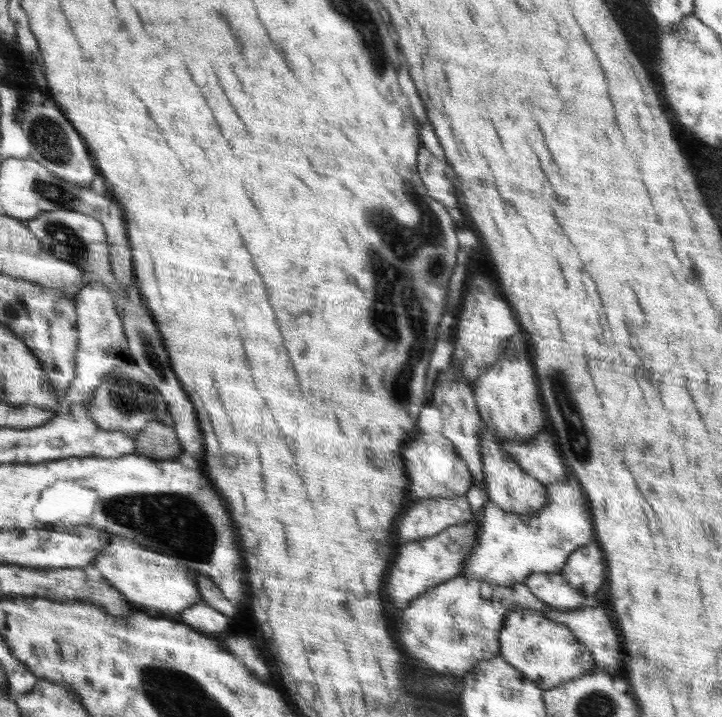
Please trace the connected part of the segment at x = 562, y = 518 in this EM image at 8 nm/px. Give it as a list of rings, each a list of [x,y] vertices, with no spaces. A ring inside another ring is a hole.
[[[570,474],[562,482],[545,483],[545,487],[547,503],[536,514],[514,515],[498,509],[492,502],[483,506],[477,545],[463,562],[460,577],[478,578],[500,586],[523,583],[532,573],[558,573],[574,549],[594,540],[588,502],[578,479]]]

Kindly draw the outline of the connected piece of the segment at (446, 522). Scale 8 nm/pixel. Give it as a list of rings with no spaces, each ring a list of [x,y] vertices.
[[[465,495],[437,497],[408,503],[396,522],[398,542],[421,541],[445,528],[466,524],[473,518]]]

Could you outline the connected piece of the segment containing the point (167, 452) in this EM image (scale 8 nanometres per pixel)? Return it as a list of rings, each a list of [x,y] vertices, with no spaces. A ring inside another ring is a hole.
[[[150,421],[146,428],[134,434],[135,452],[151,459],[175,459],[183,452],[175,428]]]

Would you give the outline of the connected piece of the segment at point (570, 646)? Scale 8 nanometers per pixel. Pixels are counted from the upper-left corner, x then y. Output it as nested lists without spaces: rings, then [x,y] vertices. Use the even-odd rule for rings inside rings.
[[[512,609],[509,616],[505,618],[502,630],[499,634],[499,656],[514,669],[520,670],[534,685],[546,690],[554,689],[562,684],[580,678],[596,670],[592,653],[570,632],[563,624],[554,622],[542,613],[534,611],[521,611]]]

